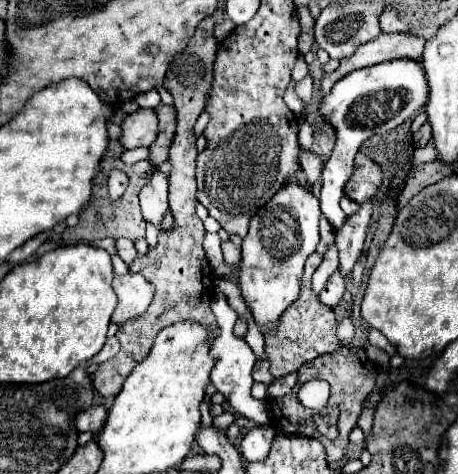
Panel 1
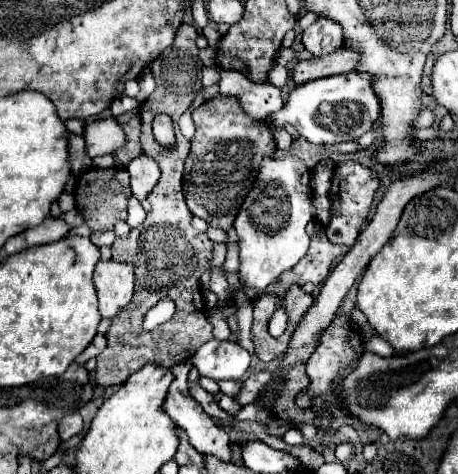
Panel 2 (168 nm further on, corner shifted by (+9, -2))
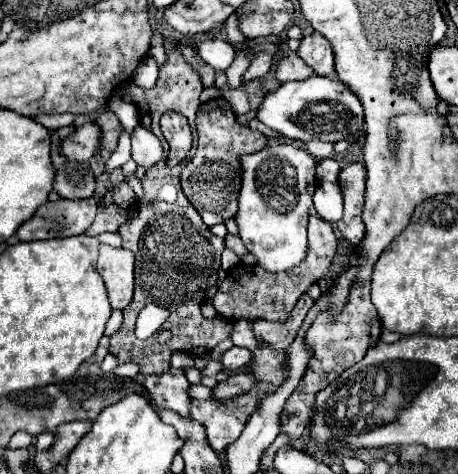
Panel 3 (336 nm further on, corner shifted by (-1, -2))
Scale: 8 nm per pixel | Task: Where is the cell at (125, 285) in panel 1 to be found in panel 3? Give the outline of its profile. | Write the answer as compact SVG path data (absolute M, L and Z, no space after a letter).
M100 245L98 273L102 275L112 309L124 309L134 293L134 253L122 247Z

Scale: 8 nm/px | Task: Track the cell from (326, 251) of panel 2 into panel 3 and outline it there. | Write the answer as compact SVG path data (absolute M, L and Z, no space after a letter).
M318 215L310 217L308 221L308 255L300 267L294 267L292 271L282 271L280 275L272 275L270 271L264 271L258 263L254 265L236 265L228 271L226 279L220 283L218 293L212 297L212 303L220 317L228 321L284 321L288 317L288 311L296 305L296 299L308 291L312 283L322 279L326 271L332 265L332 259L336 255L336 235L328 221L320 219Z

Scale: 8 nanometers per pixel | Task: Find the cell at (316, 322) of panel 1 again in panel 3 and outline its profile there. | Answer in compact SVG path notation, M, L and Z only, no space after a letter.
M304 293L296 301L296 307L292 307L292 311L288 313L286 321L256 321L252 329L258 345L264 343L278 351L288 349L312 305L314 305L314 299L308 293Z

